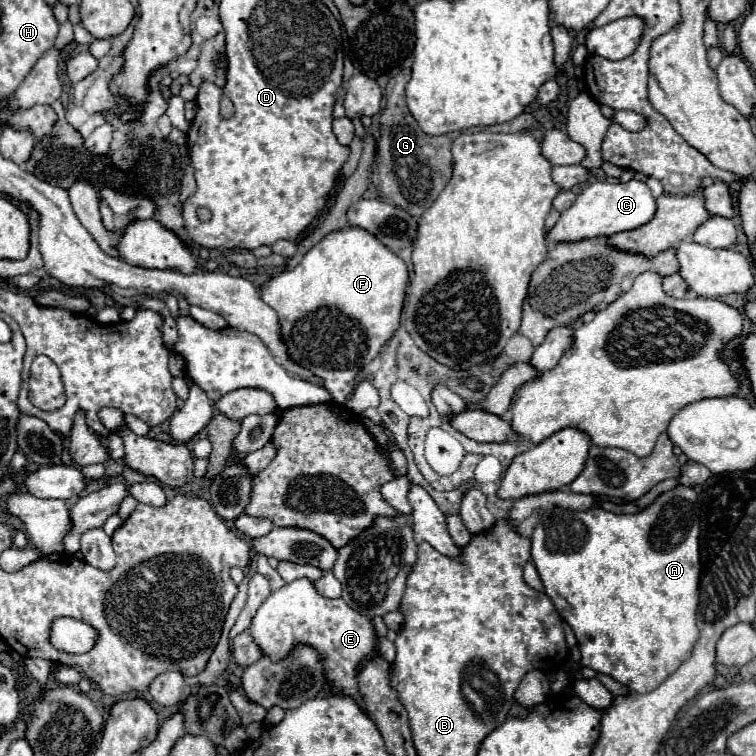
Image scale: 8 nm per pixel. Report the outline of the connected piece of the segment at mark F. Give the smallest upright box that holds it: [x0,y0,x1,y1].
[261,228,407,404]

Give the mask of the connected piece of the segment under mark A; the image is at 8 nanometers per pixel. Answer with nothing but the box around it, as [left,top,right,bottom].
[531,486,699,694]

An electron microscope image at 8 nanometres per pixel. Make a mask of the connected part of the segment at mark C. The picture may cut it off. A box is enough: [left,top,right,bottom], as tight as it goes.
[547,180,655,244]

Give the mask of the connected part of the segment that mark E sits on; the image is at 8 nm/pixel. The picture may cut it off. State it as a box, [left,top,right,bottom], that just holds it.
[249,578,375,706]

